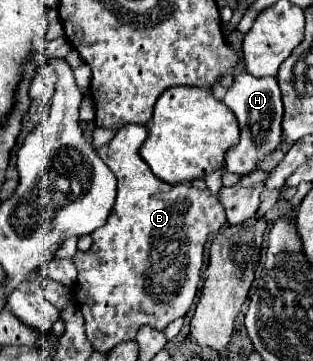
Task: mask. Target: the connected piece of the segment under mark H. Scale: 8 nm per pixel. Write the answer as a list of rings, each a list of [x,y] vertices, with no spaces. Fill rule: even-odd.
[[[240,73],[234,77],[232,87],[228,87],[224,105],[236,115],[240,123],[240,141],[234,145],[234,149],[228,149],[226,157],[226,169],[232,173],[248,175],[256,163],[270,151],[276,149],[282,137],[282,117],[284,107],[280,99],[280,89],[276,77],[252,77],[248,73]]]

